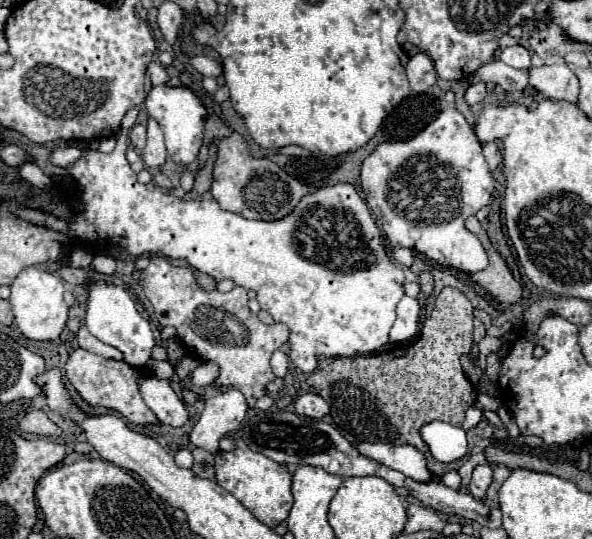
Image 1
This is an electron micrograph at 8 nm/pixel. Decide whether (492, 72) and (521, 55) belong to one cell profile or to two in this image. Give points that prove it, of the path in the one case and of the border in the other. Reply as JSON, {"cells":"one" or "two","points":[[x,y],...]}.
{"cells":"two","points":[[499,58],[502,62],[504,62],[504,64],[507,64],[512,68],[528,71]]}

